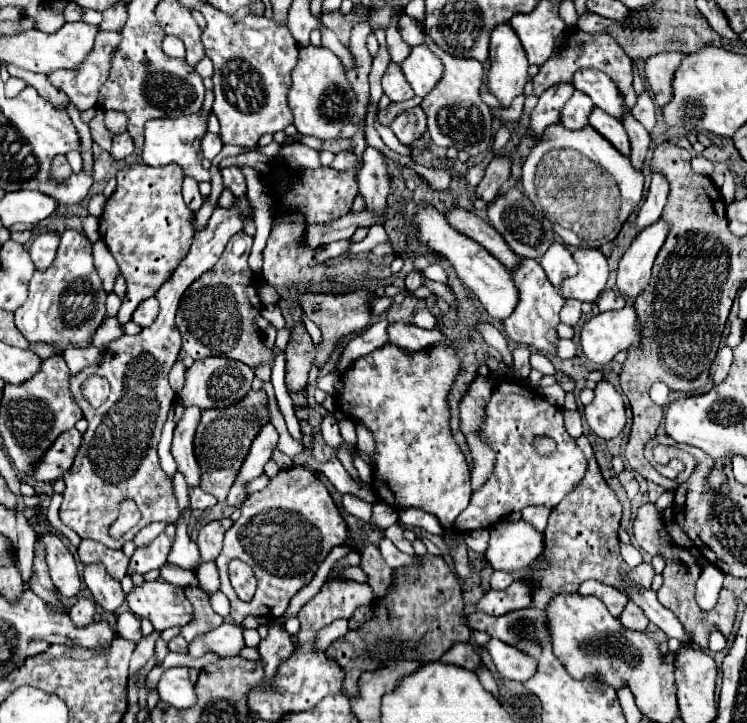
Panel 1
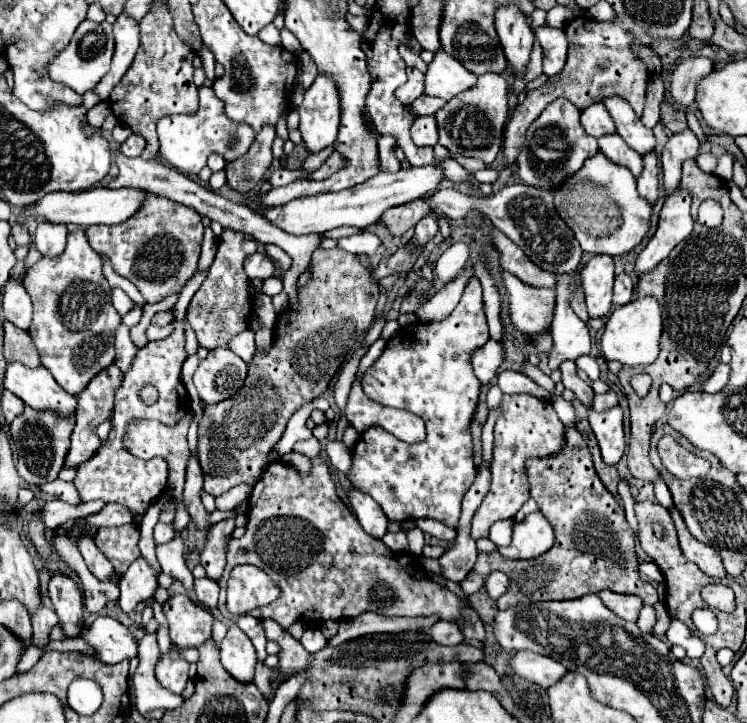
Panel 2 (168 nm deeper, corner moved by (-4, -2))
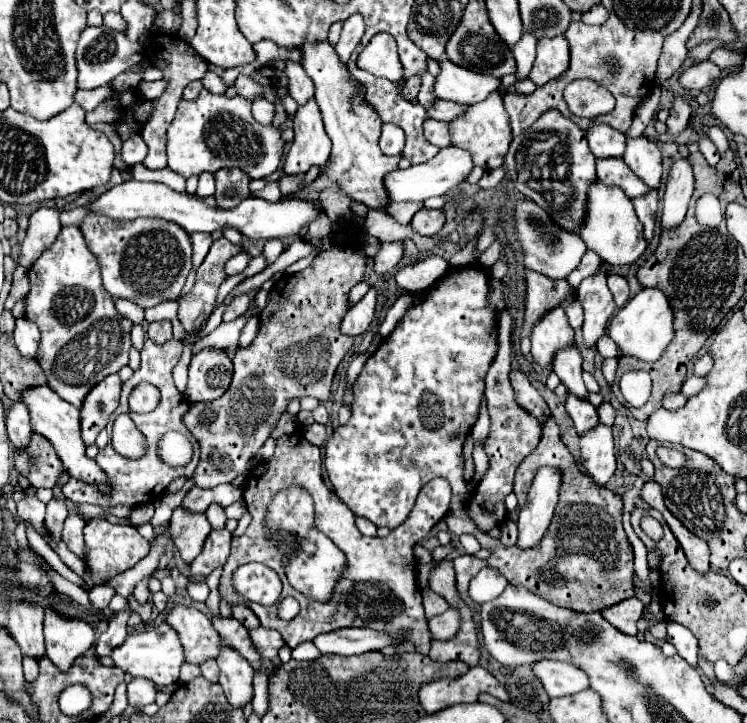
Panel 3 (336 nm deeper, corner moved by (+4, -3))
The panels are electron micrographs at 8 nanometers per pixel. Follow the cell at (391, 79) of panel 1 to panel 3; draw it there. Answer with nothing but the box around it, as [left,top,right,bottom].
[400,76,420,100]

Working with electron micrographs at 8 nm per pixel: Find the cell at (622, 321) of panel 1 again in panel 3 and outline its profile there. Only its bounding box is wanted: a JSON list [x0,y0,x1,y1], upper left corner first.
[608,288,674,362]

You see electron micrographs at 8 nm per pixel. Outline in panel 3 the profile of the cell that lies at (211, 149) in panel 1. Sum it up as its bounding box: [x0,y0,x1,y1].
[196,172,214,196]

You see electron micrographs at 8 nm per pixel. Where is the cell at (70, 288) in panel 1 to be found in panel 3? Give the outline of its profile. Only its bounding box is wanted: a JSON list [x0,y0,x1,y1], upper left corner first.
[26,226,132,408]

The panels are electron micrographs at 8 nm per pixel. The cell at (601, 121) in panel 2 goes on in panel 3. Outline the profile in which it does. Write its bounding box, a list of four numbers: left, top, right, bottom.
[586,124,626,158]

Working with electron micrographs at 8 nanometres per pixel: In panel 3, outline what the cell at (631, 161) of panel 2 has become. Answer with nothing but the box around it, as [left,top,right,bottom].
[596,158,648,198]

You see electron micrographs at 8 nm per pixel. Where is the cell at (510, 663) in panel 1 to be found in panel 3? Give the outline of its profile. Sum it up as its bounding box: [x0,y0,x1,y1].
[532,660,588,698]

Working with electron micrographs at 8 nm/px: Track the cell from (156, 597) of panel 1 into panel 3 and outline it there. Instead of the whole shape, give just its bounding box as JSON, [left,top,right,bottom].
[164,604,220,664]

